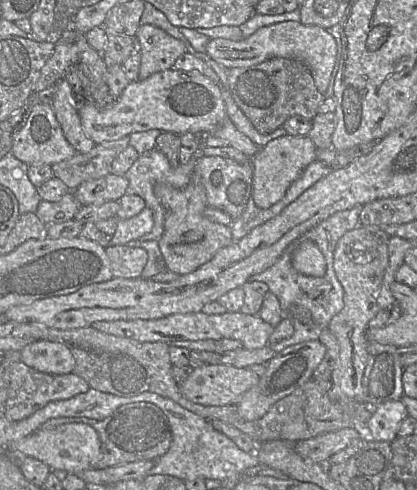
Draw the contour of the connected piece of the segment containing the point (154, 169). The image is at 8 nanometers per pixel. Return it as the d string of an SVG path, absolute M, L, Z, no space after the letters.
M153 148L139 156L139 158L133 163L127 173L124 175L129 181L127 187L127 194L138 195L144 199L146 207L152 211L154 225L148 234L145 234L138 240L156 240L159 241L164 230L165 221L165 209L160 203L159 199L154 194L154 186L156 183L169 184L175 188L185 187L191 180L191 174L194 171L197 157L192 157L186 164L179 164L177 167L172 167L167 157L158 149Z

